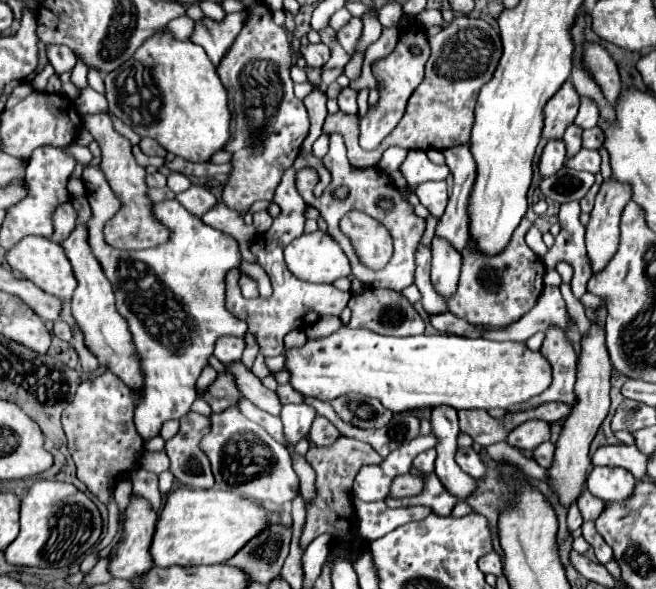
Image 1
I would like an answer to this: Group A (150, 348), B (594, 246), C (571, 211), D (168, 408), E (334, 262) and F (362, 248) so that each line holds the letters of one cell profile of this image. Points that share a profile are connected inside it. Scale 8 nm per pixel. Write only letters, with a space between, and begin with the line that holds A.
A D
B
C
E
F

